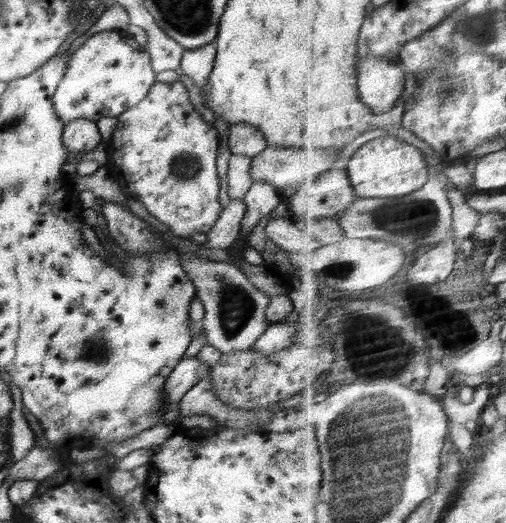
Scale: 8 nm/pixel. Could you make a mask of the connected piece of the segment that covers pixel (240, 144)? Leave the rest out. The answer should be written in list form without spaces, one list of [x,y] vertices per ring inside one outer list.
[[[243,121],[232,124],[227,136],[226,142],[232,153],[253,157],[268,147],[268,143],[260,130]]]

